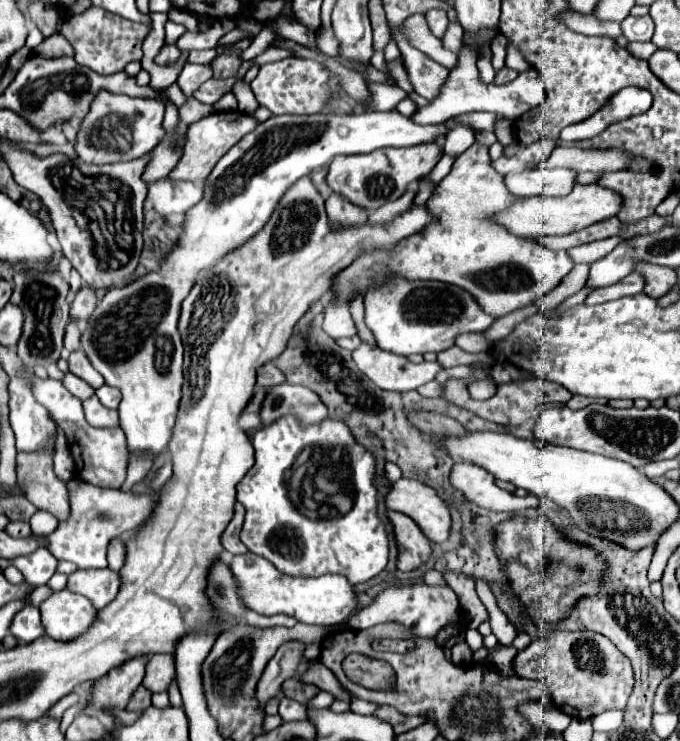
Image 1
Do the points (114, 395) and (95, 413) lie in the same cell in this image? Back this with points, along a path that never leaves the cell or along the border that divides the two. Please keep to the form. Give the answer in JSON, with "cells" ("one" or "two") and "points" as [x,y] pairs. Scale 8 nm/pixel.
{"cells":"two","points":[[95,394],[96,397],[98,397],[98,399],[100,400],[100,403],[104,405],[104,407],[108,407],[108,409],[117,410]]}

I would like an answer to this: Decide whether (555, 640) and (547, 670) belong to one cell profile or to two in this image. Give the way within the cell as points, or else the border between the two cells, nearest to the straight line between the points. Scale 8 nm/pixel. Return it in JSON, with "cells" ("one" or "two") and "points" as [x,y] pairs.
{"cells":"one","points":[[555,655]]}

